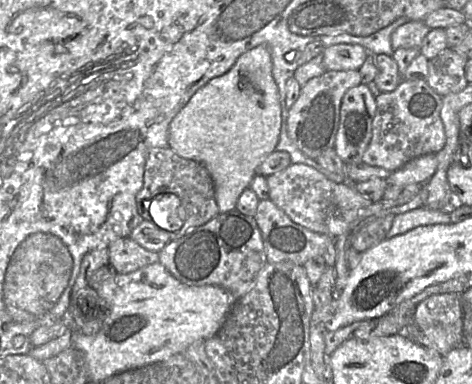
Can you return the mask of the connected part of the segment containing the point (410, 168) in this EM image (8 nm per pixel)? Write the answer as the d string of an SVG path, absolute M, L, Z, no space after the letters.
M437 153L420 156L392 172L385 180L388 186L406 186L413 183L424 184L436 172L437 166Z

